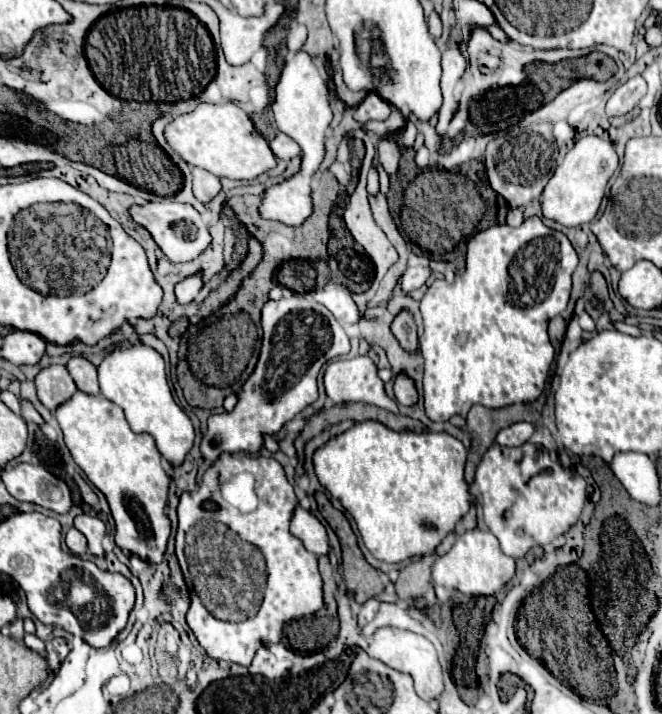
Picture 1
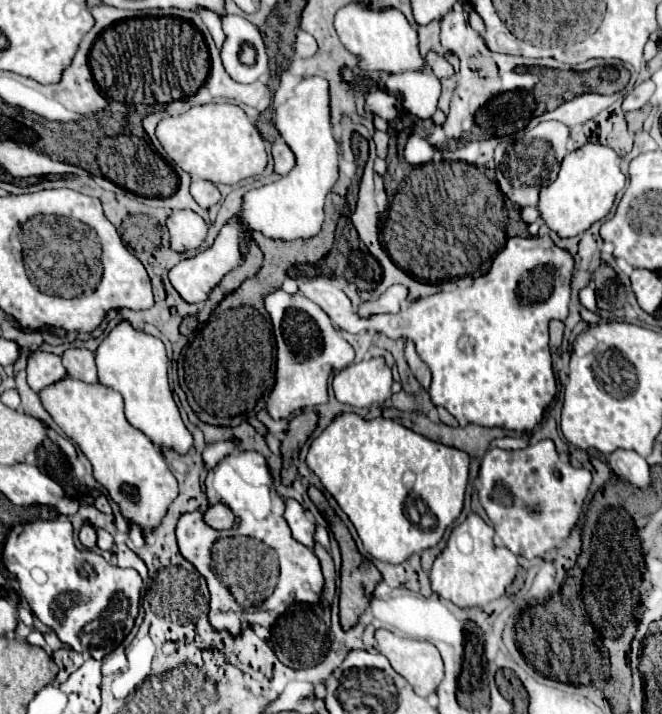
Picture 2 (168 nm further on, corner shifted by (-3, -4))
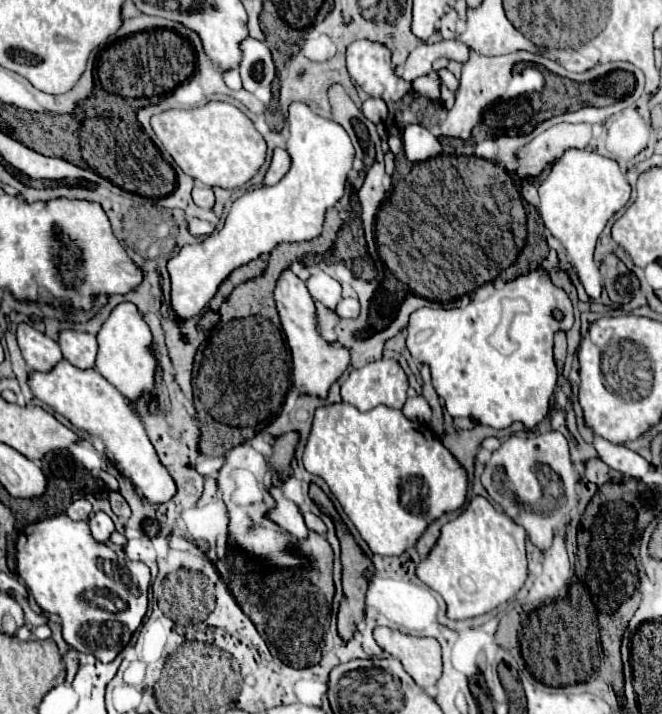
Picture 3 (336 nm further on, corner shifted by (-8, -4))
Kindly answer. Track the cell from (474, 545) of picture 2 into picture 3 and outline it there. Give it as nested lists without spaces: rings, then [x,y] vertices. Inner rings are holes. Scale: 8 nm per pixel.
[[[472,497],[466,509],[452,521],[448,521],[442,527],[438,545],[432,549],[430,557],[426,561],[420,561],[418,565],[418,577],[424,581],[428,587],[438,591],[446,605],[448,605],[448,617],[450,619],[468,619],[468,617],[478,617],[484,615],[498,605],[506,603],[516,595],[516,591],[524,585],[526,581],[526,533],[520,525],[514,525],[510,517],[504,513],[498,513],[488,499],[484,497]]]

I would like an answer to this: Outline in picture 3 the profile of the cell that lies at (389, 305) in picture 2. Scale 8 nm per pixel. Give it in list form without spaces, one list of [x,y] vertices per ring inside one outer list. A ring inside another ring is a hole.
[[[342,299],[342,301],[338,303],[336,313],[338,313],[340,317],[356,319],[356,317],[358,317],[358,313],[360,313],[360,303],[358,303],[358,299]]]

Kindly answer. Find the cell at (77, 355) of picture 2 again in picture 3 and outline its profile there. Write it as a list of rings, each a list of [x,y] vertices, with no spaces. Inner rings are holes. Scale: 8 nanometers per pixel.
[[[62,331],[60,333],[60,349],[66,361],[70,361],[78,369],[94,369],[96,367],[96,337],[78,331]]]

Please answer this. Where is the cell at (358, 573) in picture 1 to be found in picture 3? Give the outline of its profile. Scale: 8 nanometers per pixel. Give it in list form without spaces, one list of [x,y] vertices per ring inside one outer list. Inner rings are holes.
[[[336,515],[336,535],[342,547],[342,587],[344,587],[344,601],[338,611],[338,633],[344,641],[354,637],[358,623],[364,617],[364,597],[368,591],[368,571],[370,579],[374,575],[374,565],[368,555],[358,547],[342,519]]]

